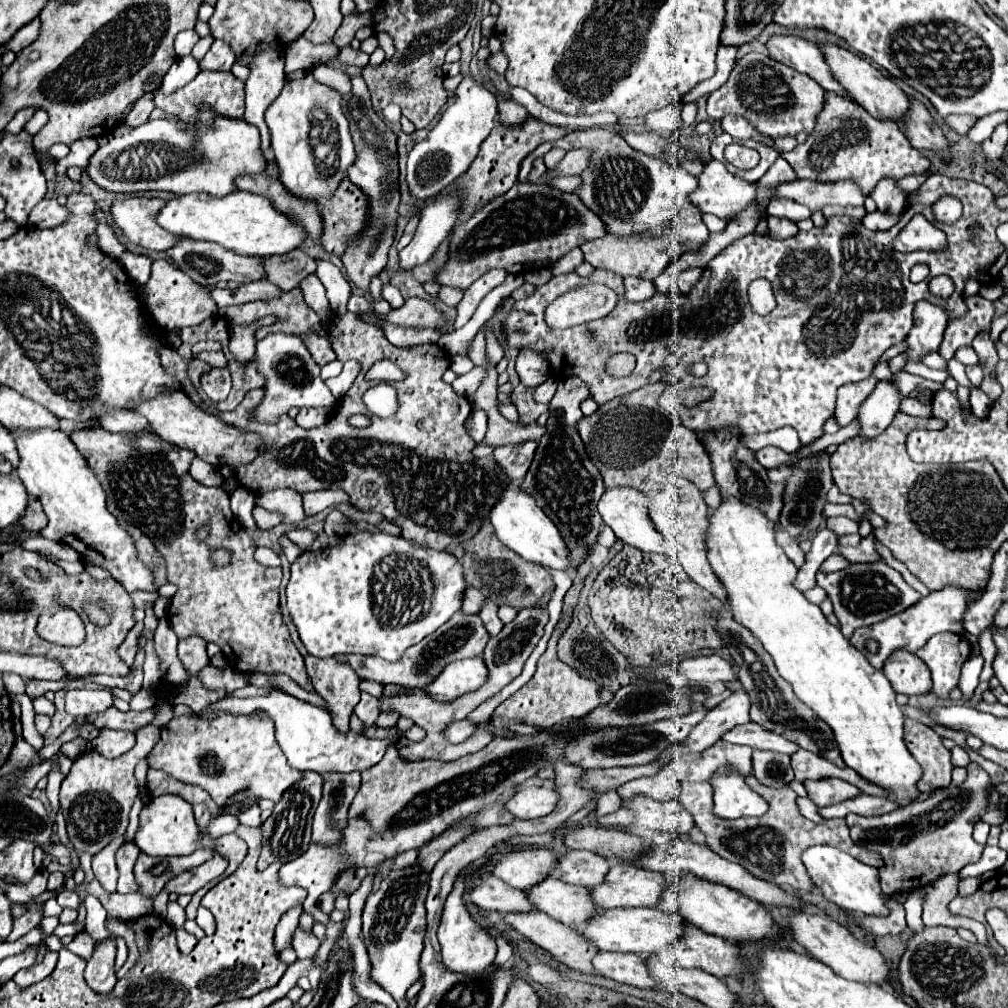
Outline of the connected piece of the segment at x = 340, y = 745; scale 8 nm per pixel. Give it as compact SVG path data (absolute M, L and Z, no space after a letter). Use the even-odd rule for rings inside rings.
M272 689L268 697L249 698L242 704L225 704L225 698L220 699L210 705L210 710L199 716L203 719L212 719L220 711L230 712L232 715L248 715L249 711L257 709L266 711L274 719L276 741L282 747L284 755L288 757L288 763L300 771L316 771L320 775L352 773L352 771L362 773L362 771L368 771L368 767L374 767L376 763L380 763L388 745L394 743L394 739L368 739L354 731L340 733L336 731L332 717L328 715L326 709L314 707L278 689Z

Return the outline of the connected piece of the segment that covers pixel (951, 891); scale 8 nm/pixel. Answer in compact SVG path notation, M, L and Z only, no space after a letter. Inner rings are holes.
M946 873L940 879L936 879L934 883L922 887L924 893L924 913L922 913L922 921L926 927L954 927L958 929L963 927L971 930L977 941L981 944L987 944L987 932L985 926L967 917L954 916L948 911L948 903L958 895L958 883L960 883L960 875L958 873Z

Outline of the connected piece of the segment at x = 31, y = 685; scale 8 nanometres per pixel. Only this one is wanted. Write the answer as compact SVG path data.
M61 679L60 681L30 680L26 685L26 695L30 699L36 699L36 697L44 695L46 691L62 690L70 682L70 679Z

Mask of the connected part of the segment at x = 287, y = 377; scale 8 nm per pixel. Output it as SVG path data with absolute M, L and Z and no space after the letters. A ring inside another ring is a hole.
M270 333L256 345L258 371L266 377L264 401L254 409L254 421L274 423L282 413L288 413L292 407L330 407L332 393L320 377L320 367L314 363L308 347L300 335L288 333Z

